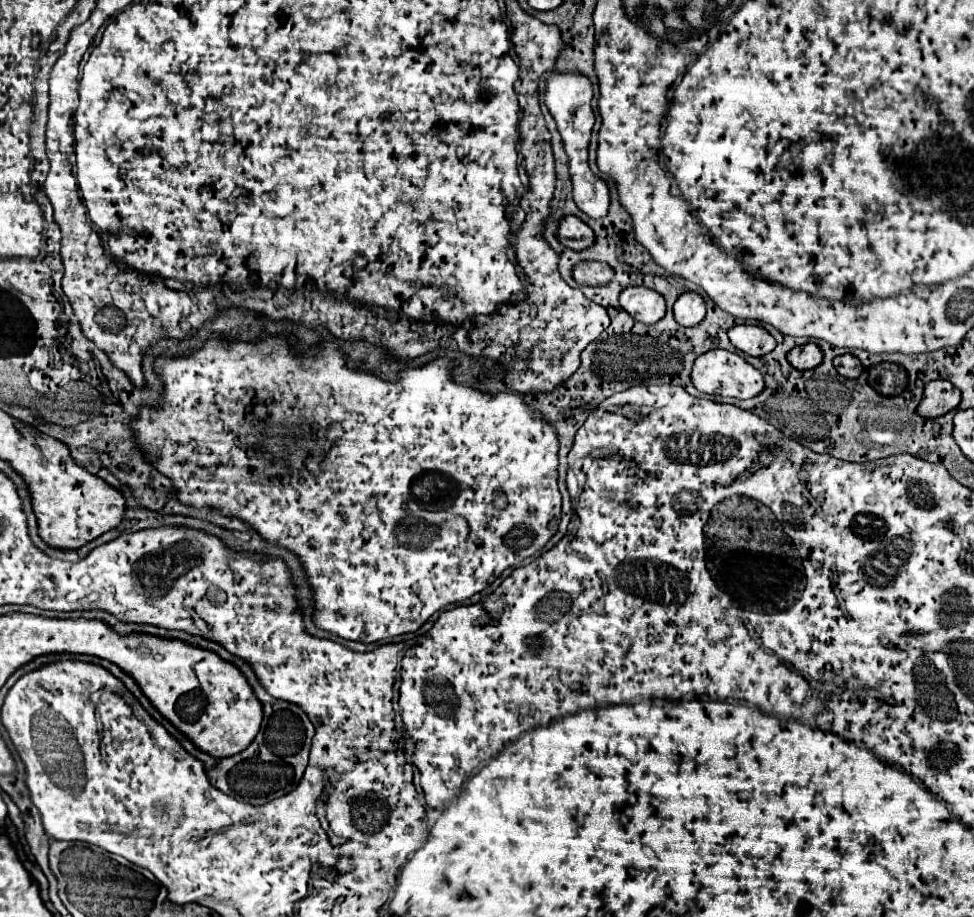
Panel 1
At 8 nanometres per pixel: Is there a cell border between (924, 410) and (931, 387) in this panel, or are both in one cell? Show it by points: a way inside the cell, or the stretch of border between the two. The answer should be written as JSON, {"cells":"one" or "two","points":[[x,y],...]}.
{"cells":"one","points":[[931,405]]}

